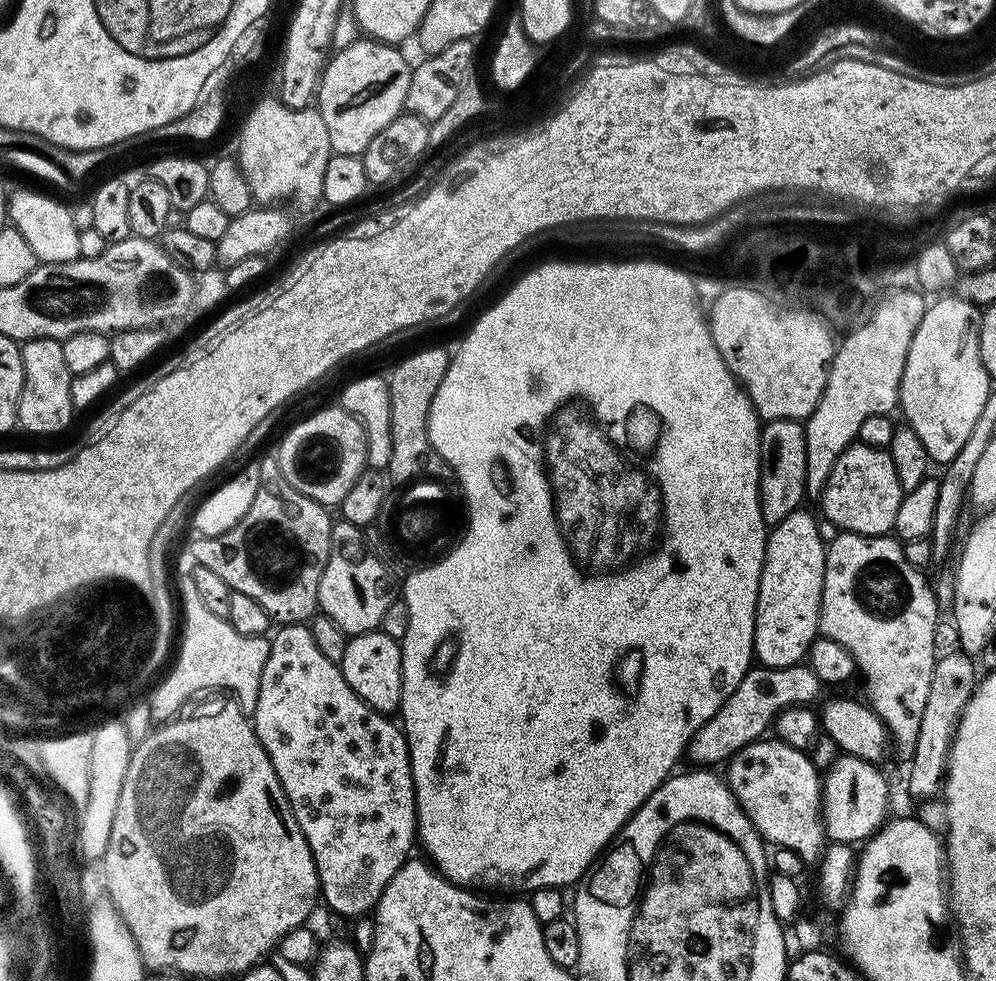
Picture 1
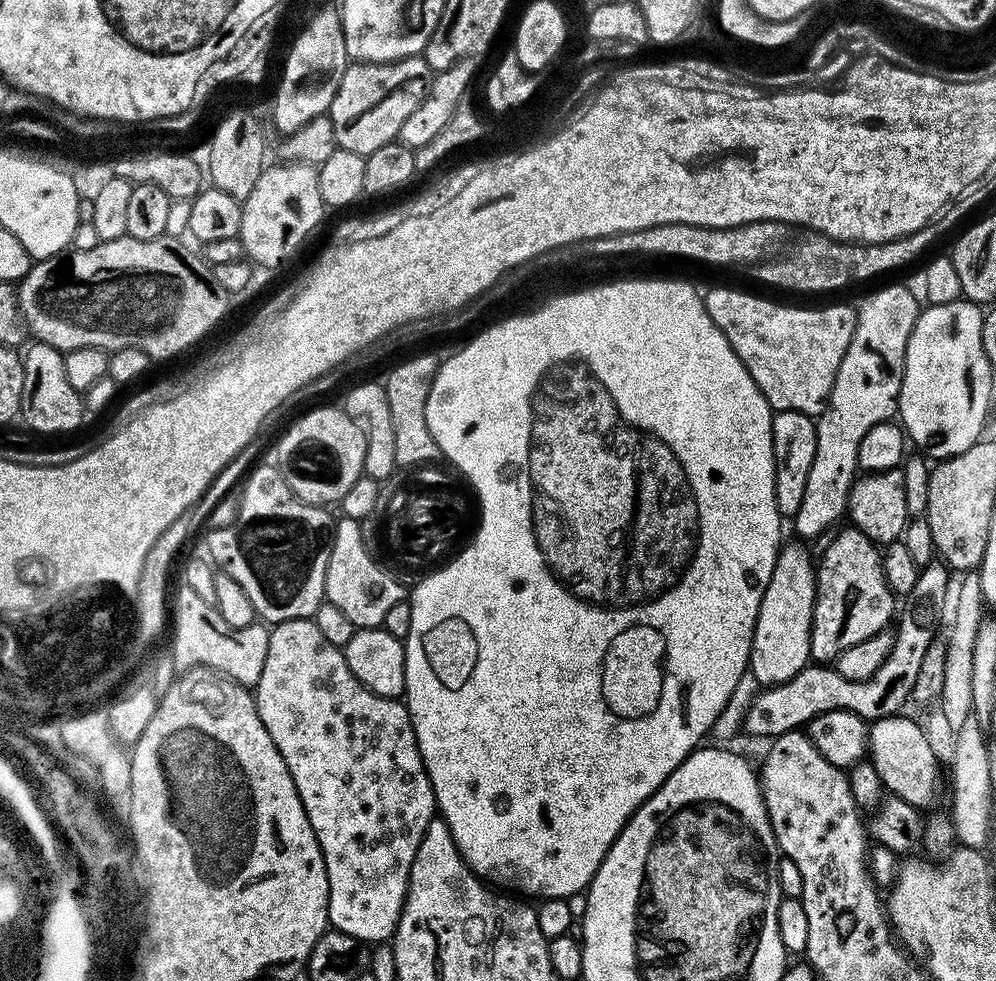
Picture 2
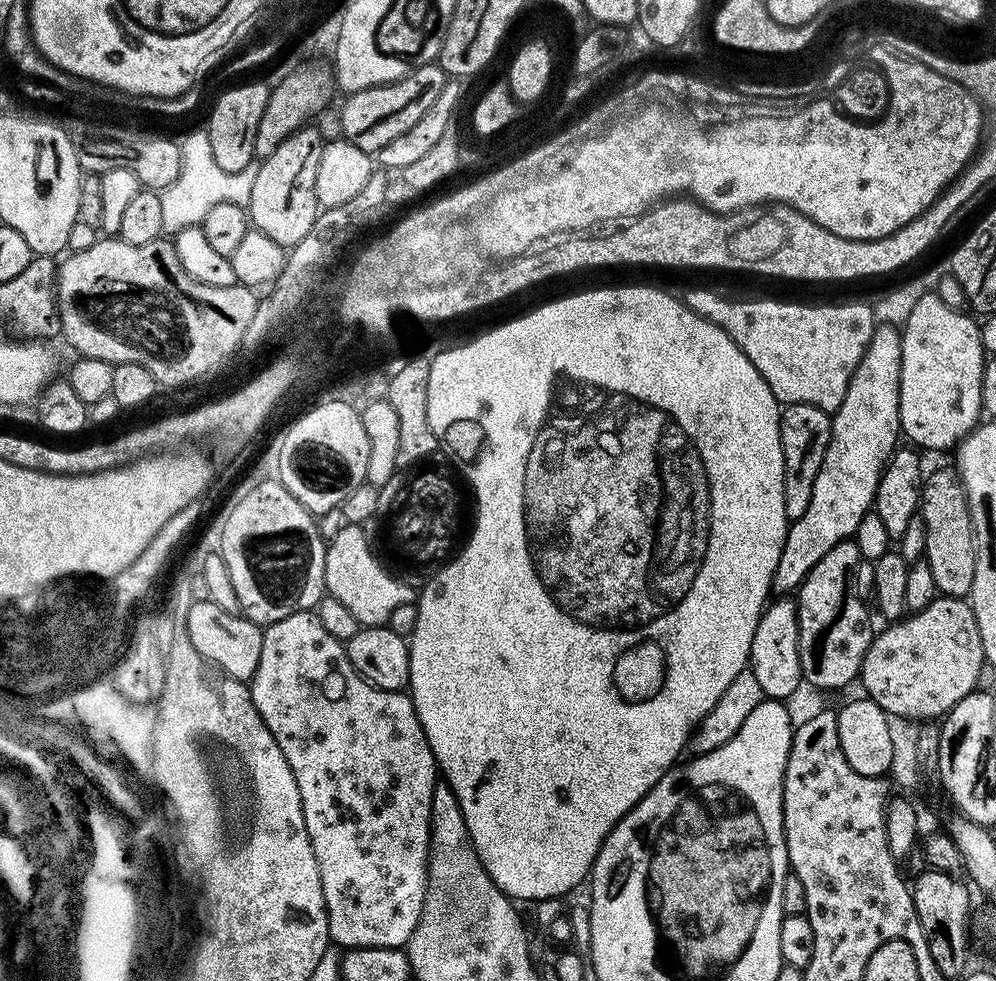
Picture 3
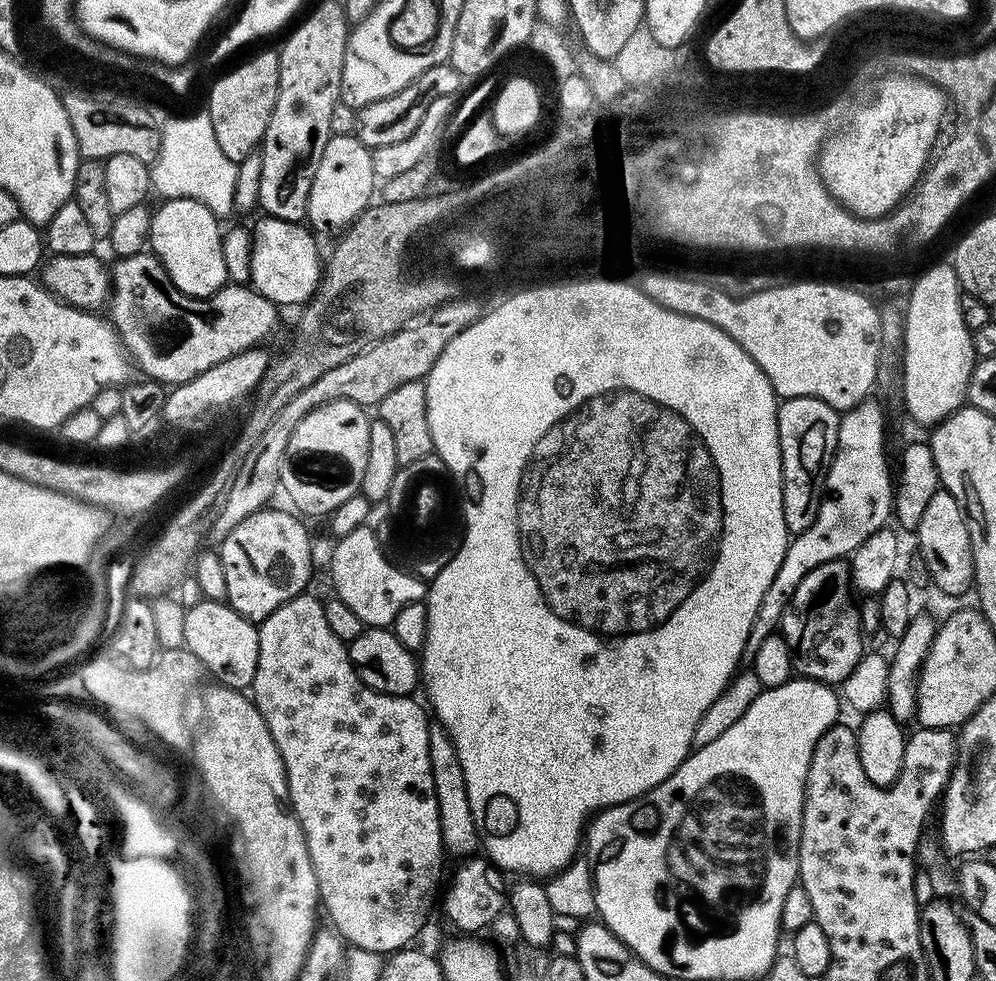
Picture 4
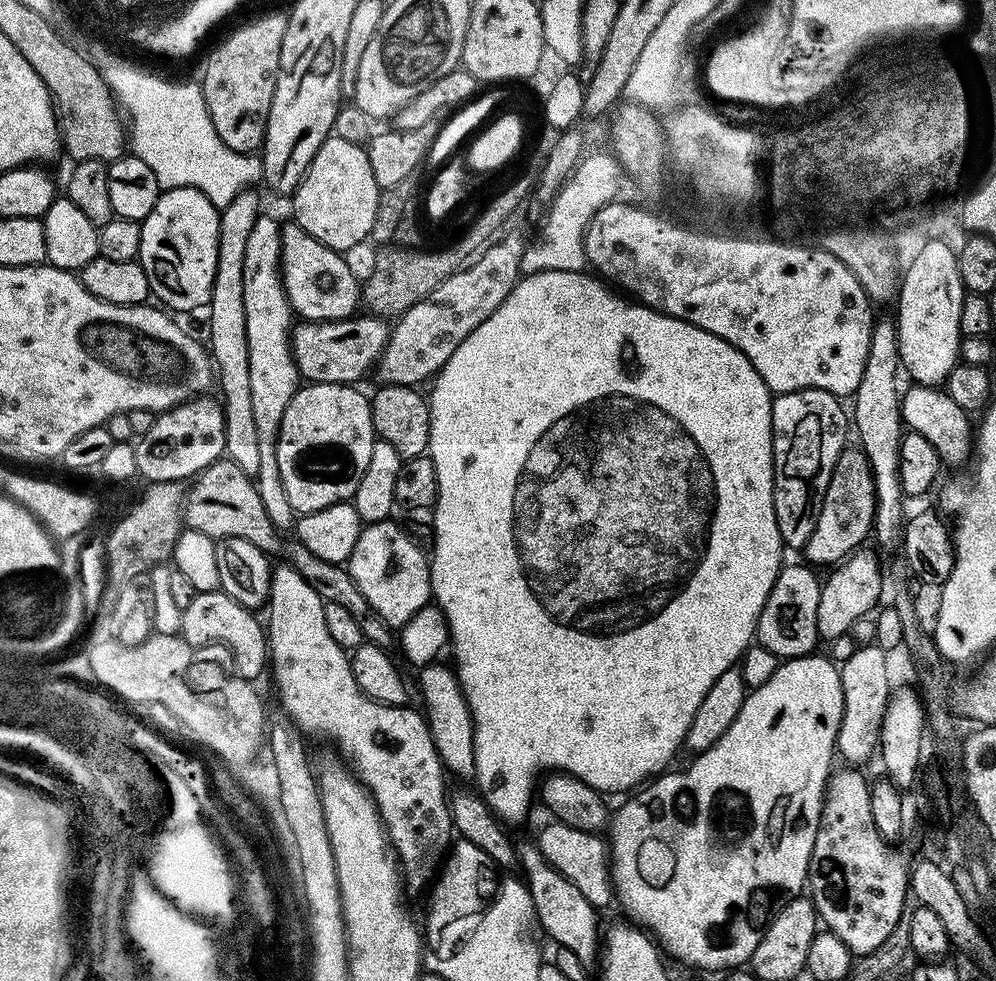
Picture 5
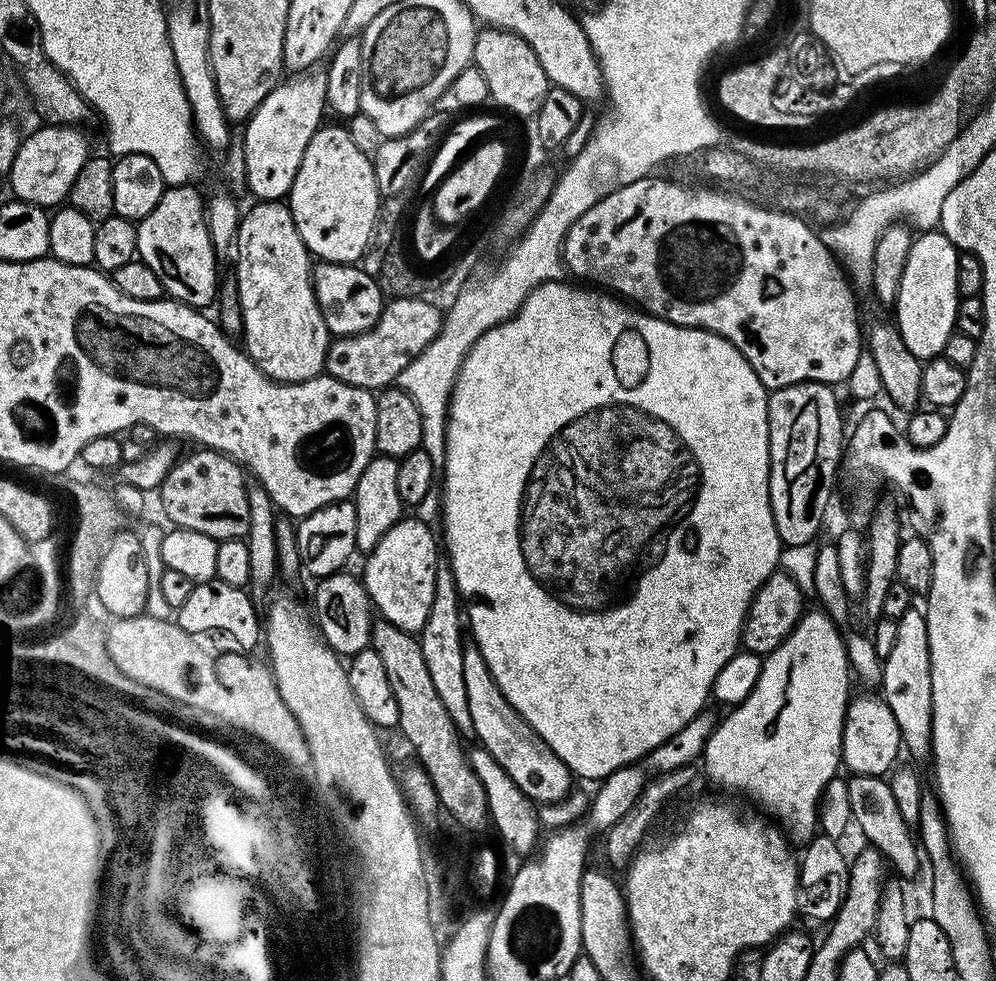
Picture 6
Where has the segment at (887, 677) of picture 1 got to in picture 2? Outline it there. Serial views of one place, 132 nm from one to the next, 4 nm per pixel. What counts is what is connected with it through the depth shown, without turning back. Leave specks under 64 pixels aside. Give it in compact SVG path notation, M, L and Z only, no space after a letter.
M844 527L825 546L816 564L816 601L810 638L811 659L816 662L835 661L854 642L866 642L866 638L885 631L898 603L886 582L886 574L882 574L881 549L856 528Z

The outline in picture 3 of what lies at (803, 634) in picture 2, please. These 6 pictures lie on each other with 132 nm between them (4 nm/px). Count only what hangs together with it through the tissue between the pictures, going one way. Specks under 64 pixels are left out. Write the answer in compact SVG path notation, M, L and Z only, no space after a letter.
M792 598L773 599L760 615L758 630L754 630L750 668L758 678L765 697L781 702L787 701L787 696L794 695L796 687L802 684L796 605L797 601Z

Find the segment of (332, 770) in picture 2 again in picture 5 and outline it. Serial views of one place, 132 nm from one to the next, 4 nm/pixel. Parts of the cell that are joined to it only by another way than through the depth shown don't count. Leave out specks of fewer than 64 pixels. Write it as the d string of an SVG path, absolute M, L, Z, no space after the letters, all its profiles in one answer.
M281 562L273 567L272 591L266 605L266 631L270 676L272 672L272 680L276 683L276 696L284 707L281 708L283 715L287 716L301 733L325 736L340 747L341 754L349 760L347 763L351 771L372 793L372 801L380 811L389 841L398 857L407 891L420 892L424 887L425 891L437 875L454 836L452 812L448 808L450 796L447 791L444 793L446 769L440 763L438 750L434 750L434 742L423 711L416 709L415 712L412 706L379 704L360 689L358 682L354 682L349 653L342 646L338 646L338 642L334 642L326 626L325 603L322 597L314 594L314 586L310 586L310 582L306 582L299 570L291 564Z

